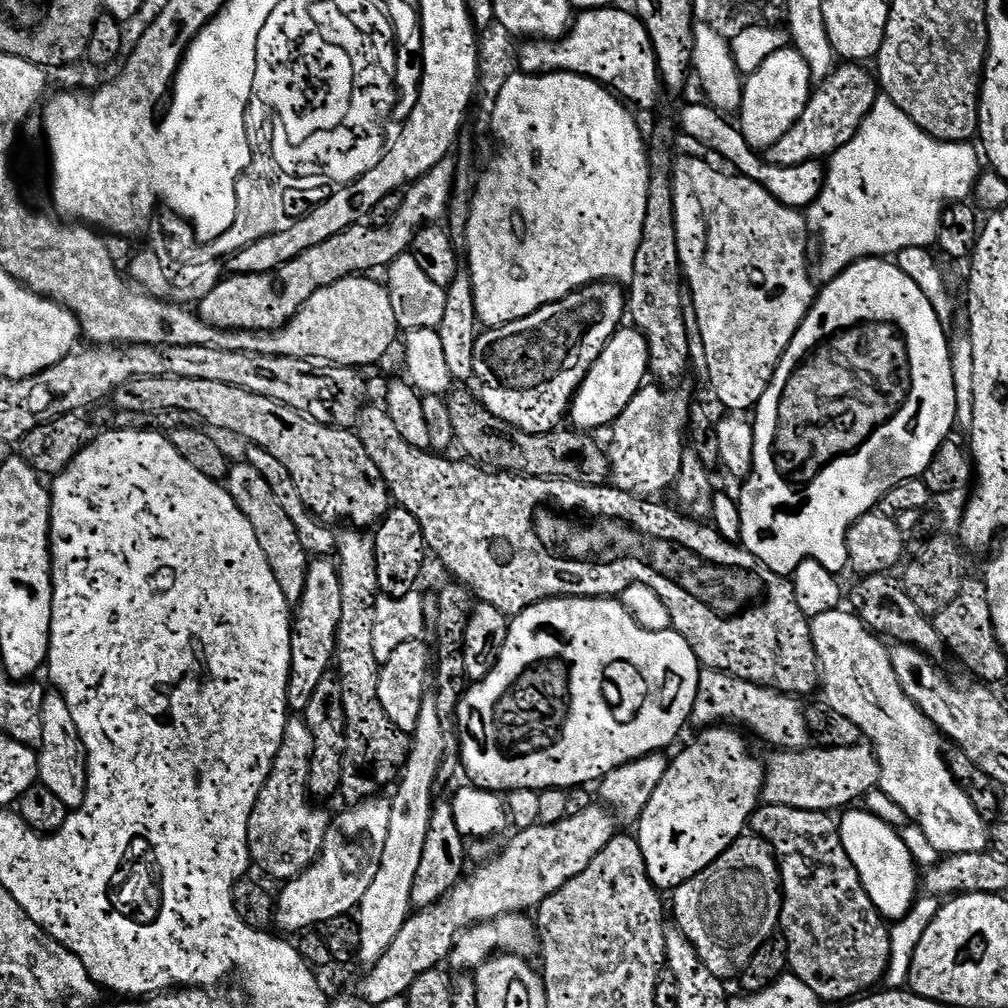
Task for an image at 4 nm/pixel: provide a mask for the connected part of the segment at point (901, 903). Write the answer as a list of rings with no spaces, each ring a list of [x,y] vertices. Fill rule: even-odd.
[[[860,806],[841,816],[844,817],[839,817],[838,823],[842,846],[846,846],[846,854],[850,854],[850,862],[858,870],[866,894],[870,894],[870,902],[874,902],[885,921],[901,920],[918,899],[918,865],[901,833]]]

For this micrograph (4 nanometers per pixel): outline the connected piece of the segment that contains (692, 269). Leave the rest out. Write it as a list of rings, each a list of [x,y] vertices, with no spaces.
[[[684,156],[681,160],[679,157],[672,166],[672,194],[680,270],[706,346],[708,384],[724,410],[748,414],[768,389],[792,335],[812,309],[818,284],[810,271],[810,260],[808,264],[810,229],[805,213],[778,202],[770,190],[761,186],[759,179],[731,175],[719,172],[714,165],[696,156]]]

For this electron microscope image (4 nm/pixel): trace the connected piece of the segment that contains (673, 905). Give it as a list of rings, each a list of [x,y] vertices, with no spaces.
[[[755,834],[739,836],[736,841],[727,848],[706,870],[702,870],[694,878],[682,882],[670,896],[670,912],[676,915],[675,927],[679,928],[686,938],[690,938],[690,946],[698,950],[698,958],[706,962],[710,974],[714,974],[725,982],[735,981],[741,970],[750,962],[754,950],[762,946],[767,936],[773,935],[774,928],[764,924],[774,916],[774,900],[768,897],[768,888],[773,890],[780,887],[780,865],[776,859],[776,853],[771,846]]]

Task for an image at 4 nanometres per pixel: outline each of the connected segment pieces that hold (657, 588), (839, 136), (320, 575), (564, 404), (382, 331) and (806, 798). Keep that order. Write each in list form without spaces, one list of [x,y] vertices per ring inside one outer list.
[[[361,407],[358,420],[358,435],[362,446],[366,446],[366,454],[374,458],[374,466],[382,470],[382,478],[388,487],[388,495],[399,507],[410,510],[414,518],[422,526],[425,545],[448,567],[449,577],[455,578],[467,588],[479,603],[489,604],[497,610],[502,610],[506,617],[518,615],[526,610],[531,604],[537,604],[549,598],[558,596],[591,596],[593,598],[616,598],[632,584],[645,584],[662,598],[666,610],[670,610],[670,622],[673,632],[682,634],[686,642],[690,642],[690,650],[694,650],[696,657],[700,659],[704,668],[716,668],[720,672],[728,672],[743,680],[749,680],[755,684],[764,684],[767,688],[776,688],[779,692],[790,692],[801,694],[812,688],[812,679],[818,676],[818,665],[816,663],[816,651],[812,641],[812,625],[809,617],[802,614],[798,602],[794,598],[794,586],[791,579],[786,576],[774,574],[764,564],[760,563],[754,554],[750,554],[739,543],[722,538],[716,533],[711,523],[701,522],[696,518],[689,518],[675,507],[667,508],[664,504],[655,504],[652,498],[641,498],[632,495],[613,486],[586,485],[582,482],[574,482],[561,479],[548,479],[546,477],[517,475],[515,472],[503,472],[489,470],[477,463],[469,462],[467,459],[448,461],[447,455],[437,454],[432,450],[415,448],[398,434],[398,426],[388,416],[387,407],[368,408]]]
[[[844,62],[832,69],[832,73],[815,85],[809,95],[808,105],[802,110],[798,122],[778,142],[766,149],[767,163],[774,166],[798,166],[807,160],[823,161],[837,152],[862,126],[870,114],[878,95],[878,80],[863,63]]]
[[[332,558],[313,559],[308,565],[302,598],[295,604],[292,618],[290,674],[286,690],[289,713],[304,713],[306,706],[310,706],[310,694],[314,694],[318,682],[329,675],[336,655],[338,622],[342,622],[342,582],[337,561]]]
[[[597,280],[595,284],[571,292],[553,304],[543,304],[526,318],[500,328],[481,331],[474,342],[474,377],[481,380],[478,399],[490,413],[518,430],[546,434],[561,427],[560,419],[569,415],[572,400],[590,366],[598,362],[606,342],[626,320],[626,292],[619,283]]]
[[[368,274],[347,276],[318,290],[305,304],[296,311],[296,316],[288,321],[283,329],[283,355],[299,360],[311,358],[316,362],[327,362],[332,366],[363,369],[363,364],[376,364],[398,340],[398,325],[394,318],[394,306],[390,306],[390,294],[383,283],[380,284]]]
[[[864,742],[837,748],[809,746],[776,750],[771,754],[773,756],[763,765],[764,804],[832,814],[835,808],[844,810],[863,801],[880,783],[880,764],[876,760],[876,753]]]

